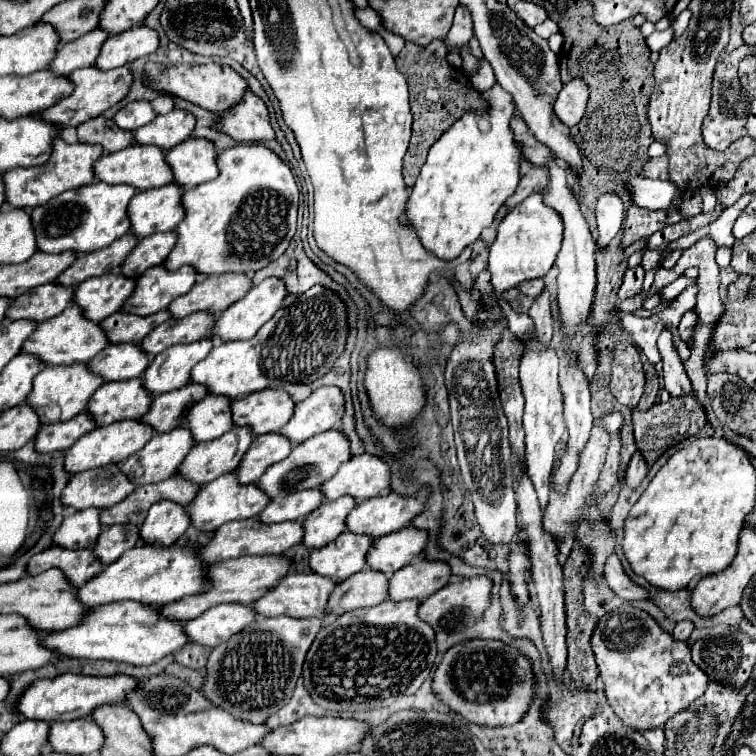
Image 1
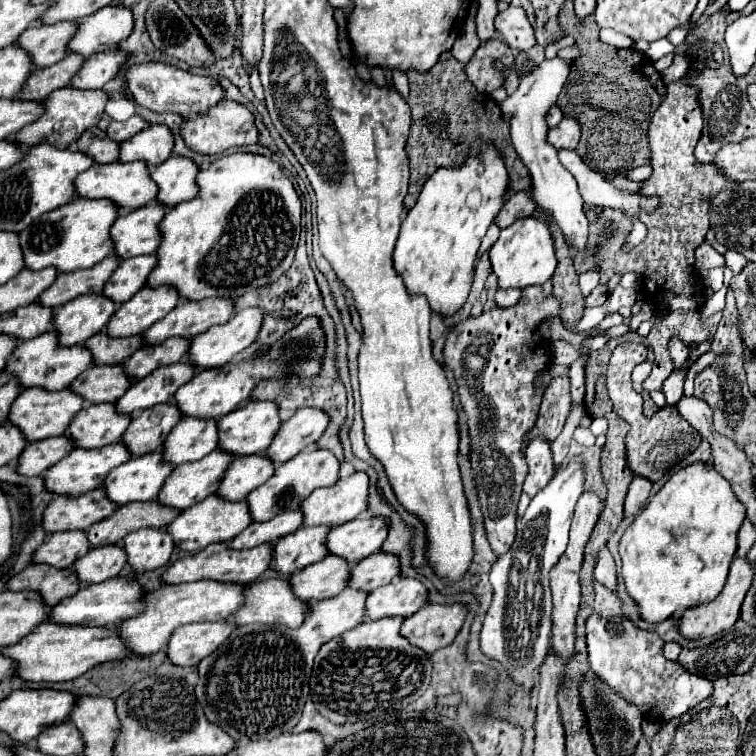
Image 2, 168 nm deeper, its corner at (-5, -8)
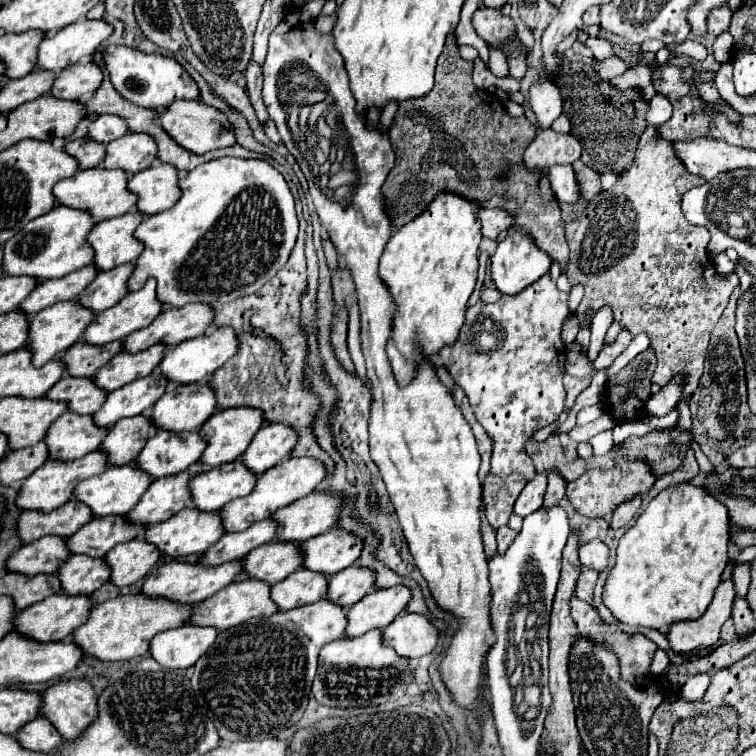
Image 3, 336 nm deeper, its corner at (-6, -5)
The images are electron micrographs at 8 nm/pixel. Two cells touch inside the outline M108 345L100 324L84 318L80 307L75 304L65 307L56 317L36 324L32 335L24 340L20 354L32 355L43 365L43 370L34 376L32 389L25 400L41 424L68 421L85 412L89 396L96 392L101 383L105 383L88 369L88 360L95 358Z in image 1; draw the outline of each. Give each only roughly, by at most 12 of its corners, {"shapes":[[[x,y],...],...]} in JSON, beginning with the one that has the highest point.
{"shapes":[[[70,304],[37,323],[20,354],[43,366],[88,364],[108,345]],[[87,364],[43,366],[25,403],[44,425],[85,412],[105,383]]]}

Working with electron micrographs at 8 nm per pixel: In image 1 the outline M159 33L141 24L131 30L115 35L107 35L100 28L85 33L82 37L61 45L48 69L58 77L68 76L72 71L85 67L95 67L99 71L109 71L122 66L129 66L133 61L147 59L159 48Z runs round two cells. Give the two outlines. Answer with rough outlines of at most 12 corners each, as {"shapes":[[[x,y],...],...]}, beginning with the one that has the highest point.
{"shapes":[[[141,24],[109,35],[93,67],[109,71],[147,59],[159,33]],[[97,28],[61,45],[48,69],[92,67],[108,36]]]}

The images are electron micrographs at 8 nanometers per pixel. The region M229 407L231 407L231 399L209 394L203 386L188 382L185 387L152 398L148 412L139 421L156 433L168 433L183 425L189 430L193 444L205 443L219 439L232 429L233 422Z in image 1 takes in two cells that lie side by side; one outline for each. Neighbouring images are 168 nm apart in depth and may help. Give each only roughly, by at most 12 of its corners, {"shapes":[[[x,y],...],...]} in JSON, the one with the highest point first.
{"shapes":[[[185,387],[152,398],[139,421],[156,433],[180,427],[185,412],[208,394]],[[204,396],[185,412],[182,425],[193,444],[232,429],[231,399]]]}

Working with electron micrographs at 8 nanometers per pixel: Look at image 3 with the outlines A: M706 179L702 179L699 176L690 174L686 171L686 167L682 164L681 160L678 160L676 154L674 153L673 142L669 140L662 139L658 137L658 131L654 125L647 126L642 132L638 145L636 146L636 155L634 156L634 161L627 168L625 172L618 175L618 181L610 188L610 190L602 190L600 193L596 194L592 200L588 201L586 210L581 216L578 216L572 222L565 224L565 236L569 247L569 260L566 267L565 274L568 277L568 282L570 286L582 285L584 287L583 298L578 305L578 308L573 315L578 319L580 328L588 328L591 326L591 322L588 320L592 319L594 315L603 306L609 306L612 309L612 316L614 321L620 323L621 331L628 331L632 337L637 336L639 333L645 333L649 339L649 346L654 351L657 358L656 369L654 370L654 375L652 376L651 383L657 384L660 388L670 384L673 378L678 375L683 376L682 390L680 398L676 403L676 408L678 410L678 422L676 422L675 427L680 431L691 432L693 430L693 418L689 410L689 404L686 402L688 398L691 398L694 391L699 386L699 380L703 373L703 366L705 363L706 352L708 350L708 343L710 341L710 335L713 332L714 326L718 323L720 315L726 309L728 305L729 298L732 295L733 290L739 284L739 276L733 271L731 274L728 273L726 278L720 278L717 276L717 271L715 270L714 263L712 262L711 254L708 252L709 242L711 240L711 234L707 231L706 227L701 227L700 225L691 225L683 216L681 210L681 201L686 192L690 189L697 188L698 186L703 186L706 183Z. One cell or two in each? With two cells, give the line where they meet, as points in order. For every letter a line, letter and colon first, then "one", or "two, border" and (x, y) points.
A: one

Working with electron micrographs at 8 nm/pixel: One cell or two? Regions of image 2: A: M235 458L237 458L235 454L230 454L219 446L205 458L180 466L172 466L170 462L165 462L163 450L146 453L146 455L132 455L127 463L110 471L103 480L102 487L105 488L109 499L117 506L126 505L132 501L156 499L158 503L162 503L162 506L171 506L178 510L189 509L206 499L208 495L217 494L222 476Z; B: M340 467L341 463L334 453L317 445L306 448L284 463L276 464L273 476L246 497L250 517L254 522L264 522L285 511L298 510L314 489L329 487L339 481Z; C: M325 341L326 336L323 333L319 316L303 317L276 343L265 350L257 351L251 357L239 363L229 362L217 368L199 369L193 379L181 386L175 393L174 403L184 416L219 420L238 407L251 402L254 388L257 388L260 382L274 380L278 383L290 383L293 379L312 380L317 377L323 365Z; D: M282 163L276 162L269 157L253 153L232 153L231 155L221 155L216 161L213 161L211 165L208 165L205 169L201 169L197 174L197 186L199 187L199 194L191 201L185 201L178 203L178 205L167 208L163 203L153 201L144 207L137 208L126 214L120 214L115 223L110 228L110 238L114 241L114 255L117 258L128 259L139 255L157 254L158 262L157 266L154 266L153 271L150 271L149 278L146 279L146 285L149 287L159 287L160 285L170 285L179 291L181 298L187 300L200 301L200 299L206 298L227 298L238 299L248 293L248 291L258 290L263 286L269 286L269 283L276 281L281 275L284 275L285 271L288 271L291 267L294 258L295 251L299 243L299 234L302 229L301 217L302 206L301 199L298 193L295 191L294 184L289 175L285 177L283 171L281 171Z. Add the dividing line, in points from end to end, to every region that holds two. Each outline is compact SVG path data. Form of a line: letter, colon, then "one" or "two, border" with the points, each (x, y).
A: two, border (174, 466), (161, 485), (156, 498)
B: one
C: one
D: two, border (168, 208), (159, 224), (161, 238), (155, 251), (156, 253)

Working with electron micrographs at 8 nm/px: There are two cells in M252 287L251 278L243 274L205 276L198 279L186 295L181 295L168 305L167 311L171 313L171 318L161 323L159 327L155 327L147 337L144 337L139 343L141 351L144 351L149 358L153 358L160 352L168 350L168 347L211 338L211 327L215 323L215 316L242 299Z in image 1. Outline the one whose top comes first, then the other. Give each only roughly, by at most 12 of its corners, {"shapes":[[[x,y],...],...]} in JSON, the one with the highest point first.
{"shapes":[[[243,274],[205,276],[167,307],[171,318],[217,316],[253,287]],[[215,316],[170,318],[139,343],[149,358],[168,347],[211,338]]]}

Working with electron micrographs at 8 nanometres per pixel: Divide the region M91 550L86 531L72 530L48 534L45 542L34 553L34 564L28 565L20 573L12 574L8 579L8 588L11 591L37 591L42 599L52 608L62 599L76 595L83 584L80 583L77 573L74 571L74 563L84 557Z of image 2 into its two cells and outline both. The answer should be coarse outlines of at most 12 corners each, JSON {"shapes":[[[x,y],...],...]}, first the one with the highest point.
{"shapes":[[[86,531],[48,534],[34,563],[74,568],[91,550]],[[34,563],[8,579],[16,592],[37,591],[48,607],[76,595],[74,568]]]}

